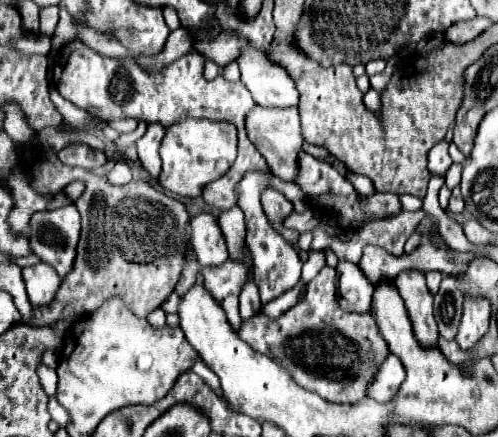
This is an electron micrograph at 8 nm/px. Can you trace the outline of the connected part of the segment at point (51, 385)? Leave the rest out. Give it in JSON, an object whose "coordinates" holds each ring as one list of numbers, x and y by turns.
{"coordinates":[[40,364,40,366,38,366,38,376,40,376,40,384,42,384,44,392,46,392,48,396,56,396,56,384,58,384,56,370]]}

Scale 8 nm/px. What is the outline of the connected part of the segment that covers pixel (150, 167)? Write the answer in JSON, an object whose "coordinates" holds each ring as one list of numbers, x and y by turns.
{"coordinates":[[150,124,146,128,146,134,142,138,138,138,138,158,140,158,142,166,150,172,152,178,158,178,162,172,158,146,160,146,160,140,164,136,164,130,166,128,162,124]]}

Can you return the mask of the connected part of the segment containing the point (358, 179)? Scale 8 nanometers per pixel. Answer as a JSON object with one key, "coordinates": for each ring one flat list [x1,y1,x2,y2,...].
{"coordinates":[[348,174,346,178,348,178,348,182,354,186,354,190,356,190,356,194,358,194,360,198,368,198,368,196,372,196,372,194,376,192,376,190,374,190,374,184,372,184,370,178,366,178,366,176]]}

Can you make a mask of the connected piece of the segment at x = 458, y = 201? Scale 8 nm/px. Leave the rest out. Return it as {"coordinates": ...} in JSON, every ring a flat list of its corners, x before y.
{"coordinates":[[456,186,452,190,452,193,453,194,451,195,451,198,449,200,447,209,452,210,452,212,462,213,465,207,465,201,461,195,460,186]]}

